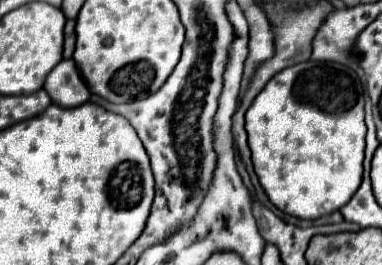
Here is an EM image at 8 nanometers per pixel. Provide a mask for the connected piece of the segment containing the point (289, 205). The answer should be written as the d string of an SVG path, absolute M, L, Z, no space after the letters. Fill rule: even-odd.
M304 61L292 67L282 69L280 73L276 73L266 87L256 95L252 107L246 111L246 131L248 131L248 145L252 149L252 163L254 163L254 171L260 179L260 185L264 187L268 199L284 213L300 217L300 219L318 219L326 213L338 211L342 205L346 205L346 201L350 201L350 197L356 193L360 181L362 181L362 161L364 161L364 137L366 137L366 125L364 125L364 95L362 95L362 85L358 75L342 65L342 63L322 63L322 61Z

